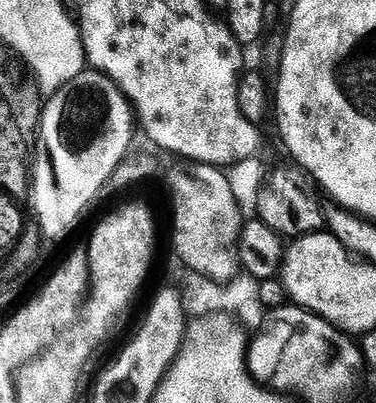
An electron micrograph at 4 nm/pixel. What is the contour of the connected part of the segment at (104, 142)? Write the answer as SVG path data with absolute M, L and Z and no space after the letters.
M42 108L41 122L35 139L31 165L30 202L44 235L57 241L76 223L83 211L97 198L99 189L128 158L135 127L109 127L102 122L101 135L82 154L77 153L63 140L63 127L67 115L64 111L49 111Z

